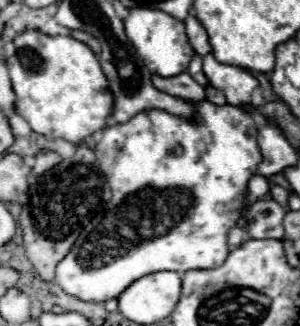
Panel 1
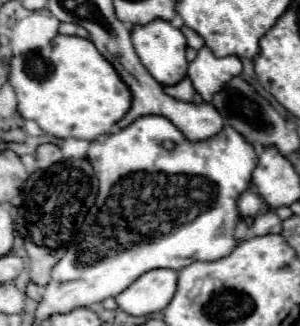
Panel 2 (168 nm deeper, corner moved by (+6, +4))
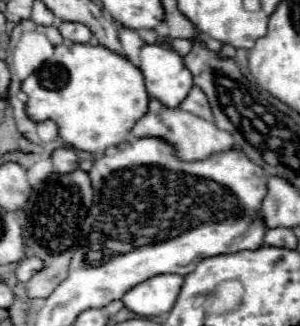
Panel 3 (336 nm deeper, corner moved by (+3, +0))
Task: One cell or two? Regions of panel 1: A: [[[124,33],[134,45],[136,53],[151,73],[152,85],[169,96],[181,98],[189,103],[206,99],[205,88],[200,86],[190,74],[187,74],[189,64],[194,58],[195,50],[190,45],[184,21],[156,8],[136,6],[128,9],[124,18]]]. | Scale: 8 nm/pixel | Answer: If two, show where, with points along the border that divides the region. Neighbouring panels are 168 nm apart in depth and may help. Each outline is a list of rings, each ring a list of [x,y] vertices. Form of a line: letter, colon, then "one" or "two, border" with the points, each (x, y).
A: two, border (186, 72), (182, 71), (168, 76), (155, 73), (151, 75)

